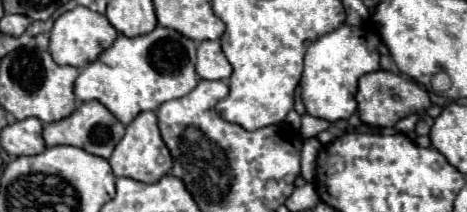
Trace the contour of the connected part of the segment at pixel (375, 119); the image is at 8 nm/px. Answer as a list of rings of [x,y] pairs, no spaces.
[[[382,69],[368,73],[360,79],[356,99],[358,99],[358,113],[360,113],[362,123],[374,125],[374,127],[394,127],[402,117],[420,113],[430,107],[428,91],[426,91],[426,107],[424,107],[424,87],[422,85],[418,85],[414,79],[402,77],[400,73],[382,71]]]

